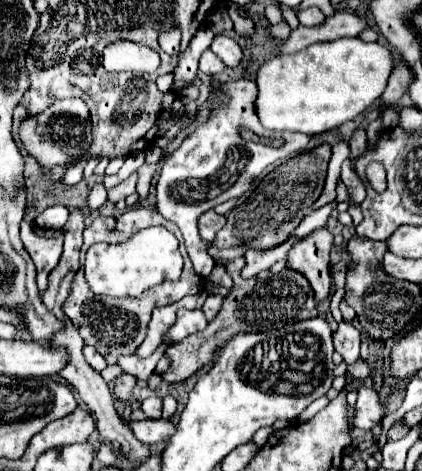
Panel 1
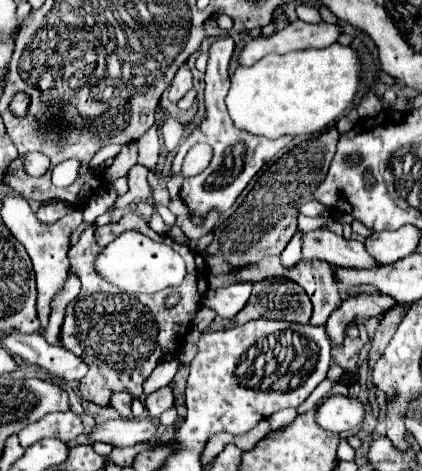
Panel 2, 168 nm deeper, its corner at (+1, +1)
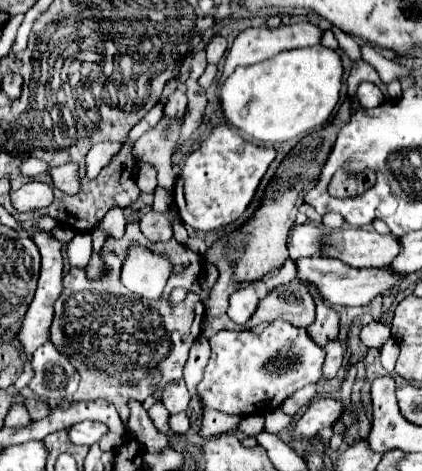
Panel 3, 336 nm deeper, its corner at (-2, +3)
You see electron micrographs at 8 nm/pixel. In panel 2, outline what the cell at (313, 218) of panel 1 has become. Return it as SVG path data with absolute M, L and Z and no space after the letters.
M298 231L294 235L294 239L286 245L286 251L282 253L284 265L292 265L292 263L298 263L302 259L302 239L304 239L304 231Z

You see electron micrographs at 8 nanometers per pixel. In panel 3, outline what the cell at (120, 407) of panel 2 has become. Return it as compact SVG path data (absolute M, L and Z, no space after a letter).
M131 401L129 405L131 405L131 419L129 419L127 431L143 445L145 451L149 451L149 453L161 453L169 445L167 437L157 433L157 429L151 425L151 419L149 419L149 415L143 409L141 403Z

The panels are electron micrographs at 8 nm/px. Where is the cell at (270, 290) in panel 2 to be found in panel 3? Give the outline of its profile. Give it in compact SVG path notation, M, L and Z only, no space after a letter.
M291 281L289 285L279 285L265 299L259 301L259 307L245 329L251 329L259 323L271 323L275 319L285 319L295 327L309 327L315 321L315 301L307 285Z

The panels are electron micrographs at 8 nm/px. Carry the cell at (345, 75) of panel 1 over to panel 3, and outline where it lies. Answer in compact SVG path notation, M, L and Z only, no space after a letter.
M323 45L289 49L257 65L235 69L233 75L229 75L221 87L221 111L227 123L245 133L249 139L261 143L283 143L295 139L305 131L323 127L329 121L331 111L339 101L341 75L343 75L343 63L333 49L327 49Z

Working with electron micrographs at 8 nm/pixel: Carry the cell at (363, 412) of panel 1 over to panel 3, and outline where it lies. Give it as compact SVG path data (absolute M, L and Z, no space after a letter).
M321 397L309 401L305 413L295 421L295 427L289 431L291 439L305 439L319 433L323 427L331 427L343 413L343 405L333 397Z

